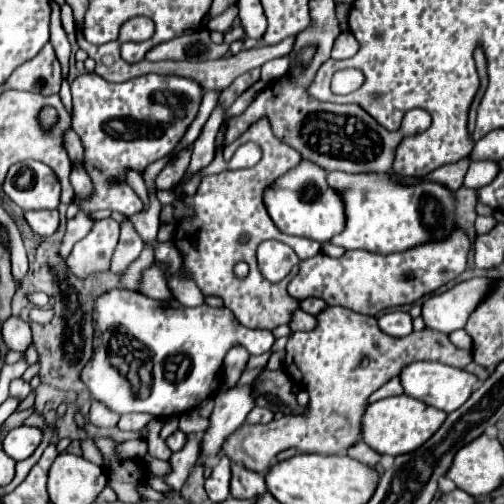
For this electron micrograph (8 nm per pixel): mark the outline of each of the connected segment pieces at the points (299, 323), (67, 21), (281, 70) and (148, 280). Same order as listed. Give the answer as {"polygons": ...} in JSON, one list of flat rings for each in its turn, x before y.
{"polygons":[[[297,310,297,312,293,314,289,326,291,326,293,332,297,332,297,330,305,330,305,332,309,332,309,330,313,330,313,328,317,326,317,318,315,318,313,314,309,314,309,312]],[[61,6,61,22,63,22,63,30,67,34,73,34,75,32,75,18,73,18,73,10,71,6]],[[273,58,271,62,265,62,261,66,261,80,269,84,274,82,287,72,287,66,289,66,289,60,287,58]],[[153,264,143,274,143,288,141,288,141,292,151,296,151,298,155,298,155,300,173,300,173,294,171,294,171,290,167,290,161,272,163,272,163,268]]]}

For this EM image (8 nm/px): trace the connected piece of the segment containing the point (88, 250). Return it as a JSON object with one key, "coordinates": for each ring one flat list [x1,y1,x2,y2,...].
{"coordinates":[[111,216,101,222,95,222,93,230,73,246,67,258,67,266,79,276,87,276,97,270,107,270,117,238,119,224]]}

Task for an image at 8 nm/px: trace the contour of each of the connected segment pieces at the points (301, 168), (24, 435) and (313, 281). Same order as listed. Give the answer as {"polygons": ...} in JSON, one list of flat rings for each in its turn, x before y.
{"polygons":[[[303,160,297,168,277,178,267,188,263,202,275,226,291,236,303,236,317,242,325,242,339,234,347,222,345,206,339,192,331,190,331,186,325,182,325,170,309,160]],[[19,426,7,434,7,438,3,440,3,450,15,460,25,460,35,452,41,440,43,432,39,432,39,428]],[[455,230,447,240,443,242,429,242,425,246,417,246,413,250,407,252,399,252,399,254,371,254,365,250,349,250,345,252,341,258,331,258,327,254,317,254,309,260,301,262,301,270,299,274,291,280,289,284,289,294,293,298,323,298,329,306,343,306,349,310,355,310,359,314,369,314,375,316,377,312,391,308,391,306,403,306,403,304,413,304,415,300,423,298,425,294,433,294,435,290,439,290,441,286,449,284,451,280,455,280,467,264,467,250,469,250,469,240,461,230]]]}

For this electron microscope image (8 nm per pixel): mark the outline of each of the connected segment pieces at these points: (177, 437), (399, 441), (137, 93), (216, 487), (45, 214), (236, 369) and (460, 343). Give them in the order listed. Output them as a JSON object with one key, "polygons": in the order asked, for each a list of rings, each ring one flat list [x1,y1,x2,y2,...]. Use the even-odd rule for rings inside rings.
{"polygons":[[[173,432,165,442,167,442,167,446,171,448,171,452,177,452,177,450,181,450,181,448,185,446,187,436,185,436,183,432]],[[407,394,383,398,367,406,367,412,363,416,363,442,369,444,379,454,391,456,409,454,419,446,423,446,441,428,445,418,447,418,445,412,425,406,425,402,419,402]],[[81,74,71,82,73,92,73,130,85,146,85,170,89,172,95,194,81,202,81,210,113,210,123,216,139,214,141,198,125,182,125,168,143,172,151,162,167,156,183,138,187,126,197,116,201,88,189,78,177,76,137,76,115,84,99,74]],[[221,454,219,464,213,468,213,474,205,480,205,490,211,502,221,502,229,496,229,482,231,482,231,460]],[[35,210,25,212,25,218,35,234,53,236,59,228,59,212,57,210]],[[235,344,227,356,225,356,225,362,223,362,223,378,225,378,225,384,231,388,235,386,235,382,239,380,245,364,247,364,247,358,249,358,249,352,241,346,241,344]],[[464,329,456,330,449,334,450,341,458,348,471,350,472,349,472,339,465,332]]]}

